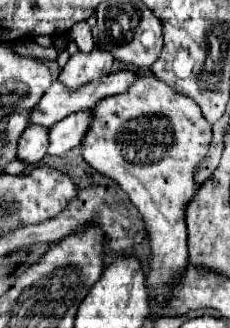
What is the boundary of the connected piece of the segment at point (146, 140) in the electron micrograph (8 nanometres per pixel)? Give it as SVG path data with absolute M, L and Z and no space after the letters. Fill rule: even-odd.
M150 74L138 76L138 82L134 82L134 86L130 86L130 90L126 90L124 94L102 98L98 104L92 106L92 122L82 140L82 156L100 174L116 180L122 186L122 190L130 196L132 204L140 210L152 244L150 272L146 276L146 282L150 282L148 288L154 294L158 294L160 300L162 294L168 294L172 282L180 278L188 262L188 248L186 248L188 232L186 232L184 212L196 194L194 168L208 154L210 136L212 136L212 126L206 122L206 118L202 118L194 100L178 94L168 84L160 82Z

